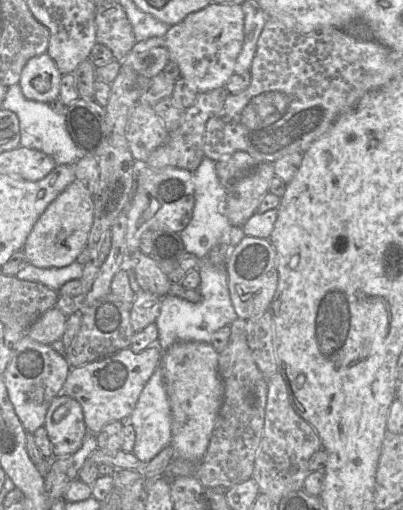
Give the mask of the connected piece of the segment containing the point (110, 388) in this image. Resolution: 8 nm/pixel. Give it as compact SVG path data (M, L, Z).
M157 344L140 353L125 348L104 359L71 368L58 395L67 395L80 403L88 433L97 435L111 422L129 420L143 388L160 366L163 352Z

